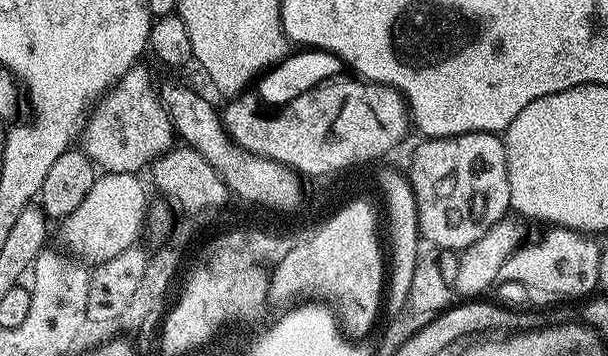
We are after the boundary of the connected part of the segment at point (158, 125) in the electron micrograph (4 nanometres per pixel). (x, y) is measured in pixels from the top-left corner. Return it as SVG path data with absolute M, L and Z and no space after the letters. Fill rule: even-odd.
M139 68L127 69L95 102L96 110L87 114L88 122L83 122L82 150L104 173L139 174L140 169L147 170L174 145L174 124L165 102L156 98L151 75Z

